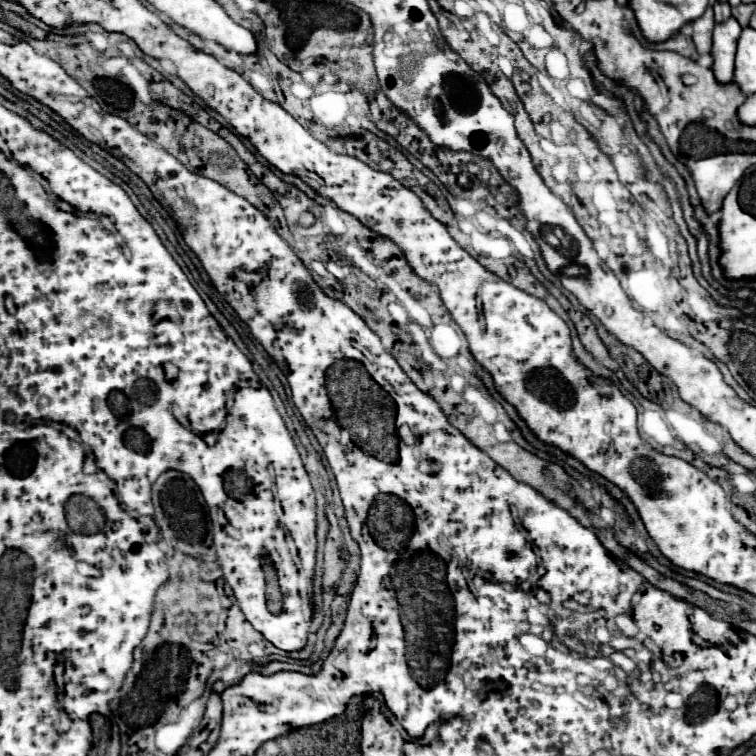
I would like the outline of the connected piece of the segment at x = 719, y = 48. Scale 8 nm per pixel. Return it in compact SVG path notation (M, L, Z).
M728 18L714 28L714 46L712 46L712 70L718 82L730 82L734 78L734 56L736 56L736 42L740 38L742 26L736 18Z

